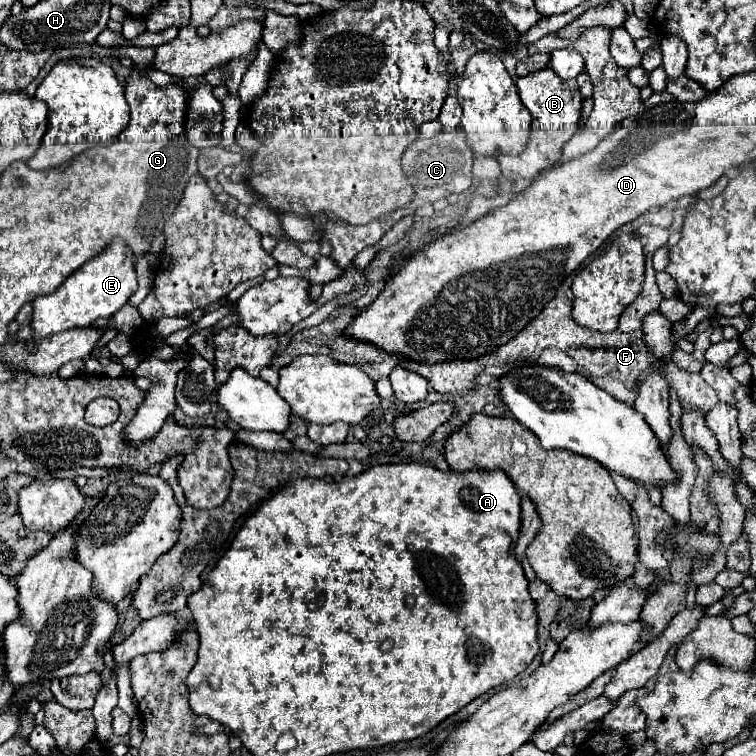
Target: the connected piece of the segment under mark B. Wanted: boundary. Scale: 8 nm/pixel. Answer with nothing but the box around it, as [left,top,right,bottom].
[497,68,583,180]

